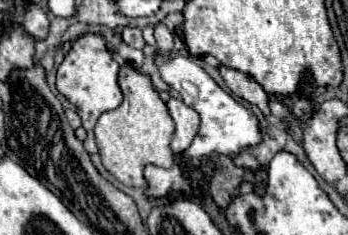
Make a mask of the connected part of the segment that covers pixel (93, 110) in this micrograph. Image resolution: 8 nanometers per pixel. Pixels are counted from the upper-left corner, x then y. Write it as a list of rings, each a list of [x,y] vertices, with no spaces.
[[[86,33],[82,35],[72,51],[64,57],[62,65],[58,67],[58,77],[56,77],[56,89],[76,107],[78,115],[82,117],[82,127],[88,131],[88,137],[84,139],[84,147],[88,153],[96,153],[96,141],[94,141],[94,125],[98,117],[104,111],[116,109],[122,103],[122,91],[118,85],[118,69],[120,65],[110,57],[106,41],[98,35]]]

